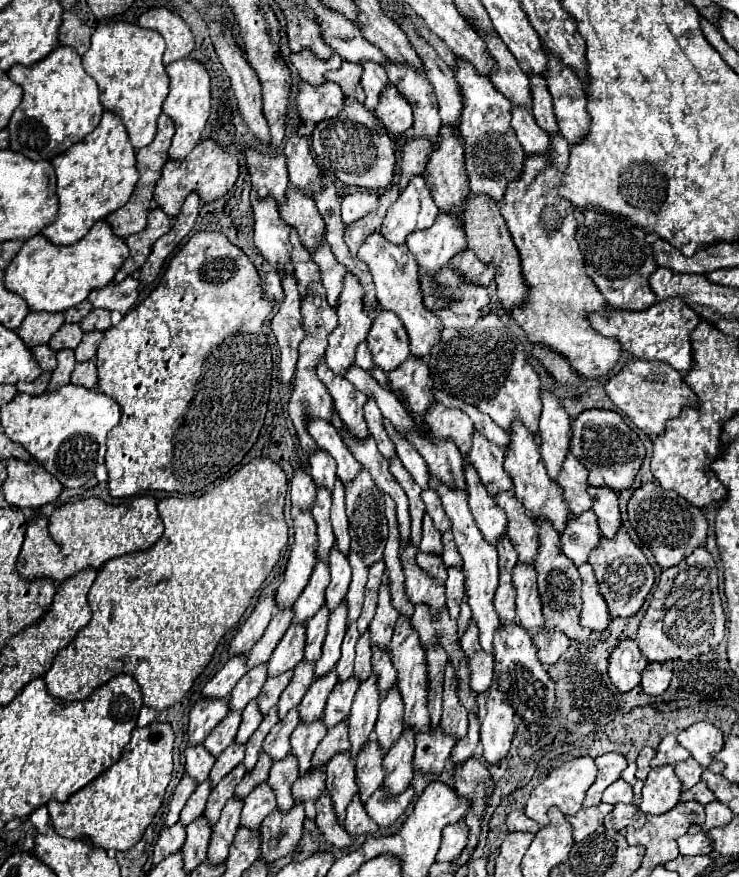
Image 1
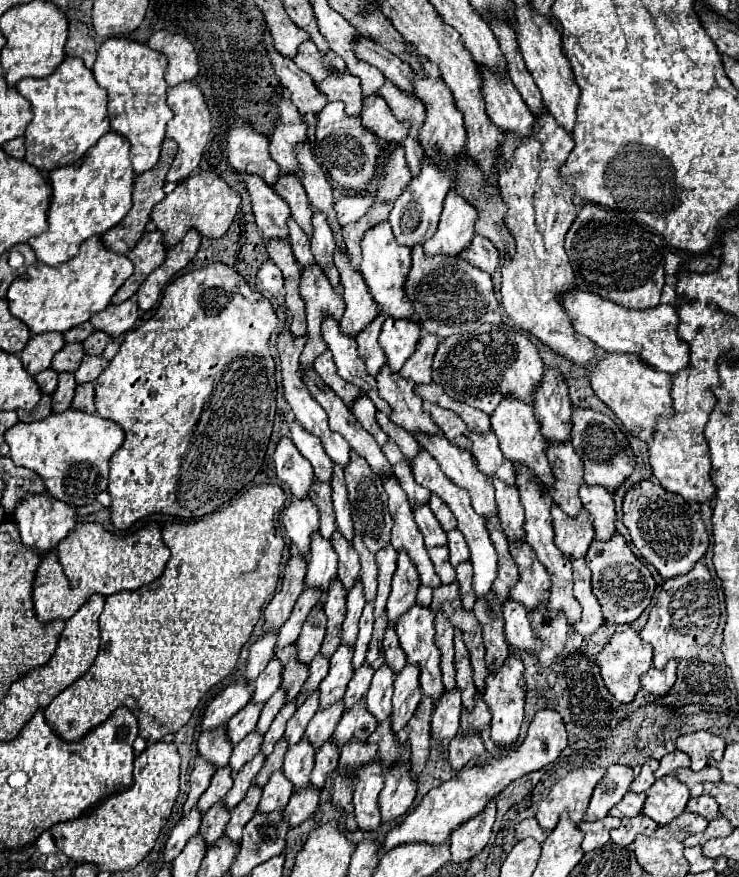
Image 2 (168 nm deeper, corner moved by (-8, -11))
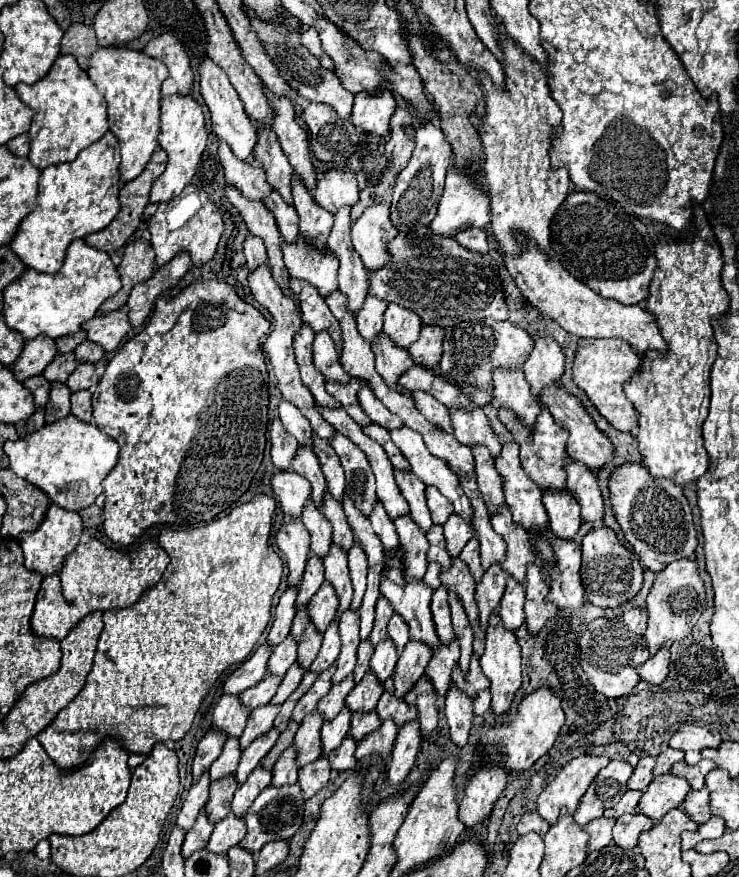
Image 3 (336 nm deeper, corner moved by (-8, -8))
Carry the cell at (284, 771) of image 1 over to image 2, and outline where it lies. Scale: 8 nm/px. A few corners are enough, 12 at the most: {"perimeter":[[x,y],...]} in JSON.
{"perimeter":[[305,742],[287,750],[283,774],[295,792],[309,784],[315,752]]}

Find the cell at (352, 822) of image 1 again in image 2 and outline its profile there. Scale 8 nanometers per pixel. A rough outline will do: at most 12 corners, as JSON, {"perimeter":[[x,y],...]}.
{"perimeter":[[369,764],[357,772],[353,794],[359,830],[381,826],[377,796],[383,770]]}

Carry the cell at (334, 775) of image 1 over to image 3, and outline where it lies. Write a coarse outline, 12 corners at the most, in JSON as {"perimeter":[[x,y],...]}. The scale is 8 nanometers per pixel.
{"perimeter":[[357,711],[349,735],[361,741],[381,725],[377,711]]}

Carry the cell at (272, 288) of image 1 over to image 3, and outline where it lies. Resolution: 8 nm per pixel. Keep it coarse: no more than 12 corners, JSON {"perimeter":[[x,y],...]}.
{"perimeter":[[247,235],[243,255],[253,271],[257,263],[267,263],[265,245],[259,237]]}

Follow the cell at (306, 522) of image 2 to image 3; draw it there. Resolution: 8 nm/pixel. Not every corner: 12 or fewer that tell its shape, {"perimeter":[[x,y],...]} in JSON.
{"perimeter":[[275,471],[271,487],[285,517],[299,519],[309,483],[295,471]]}

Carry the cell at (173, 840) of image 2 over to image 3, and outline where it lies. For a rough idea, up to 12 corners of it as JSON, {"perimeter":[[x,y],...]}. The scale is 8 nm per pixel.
{"perimeter":[[209,771],[191,785],[177,825],[193,827],[209,799]]}

